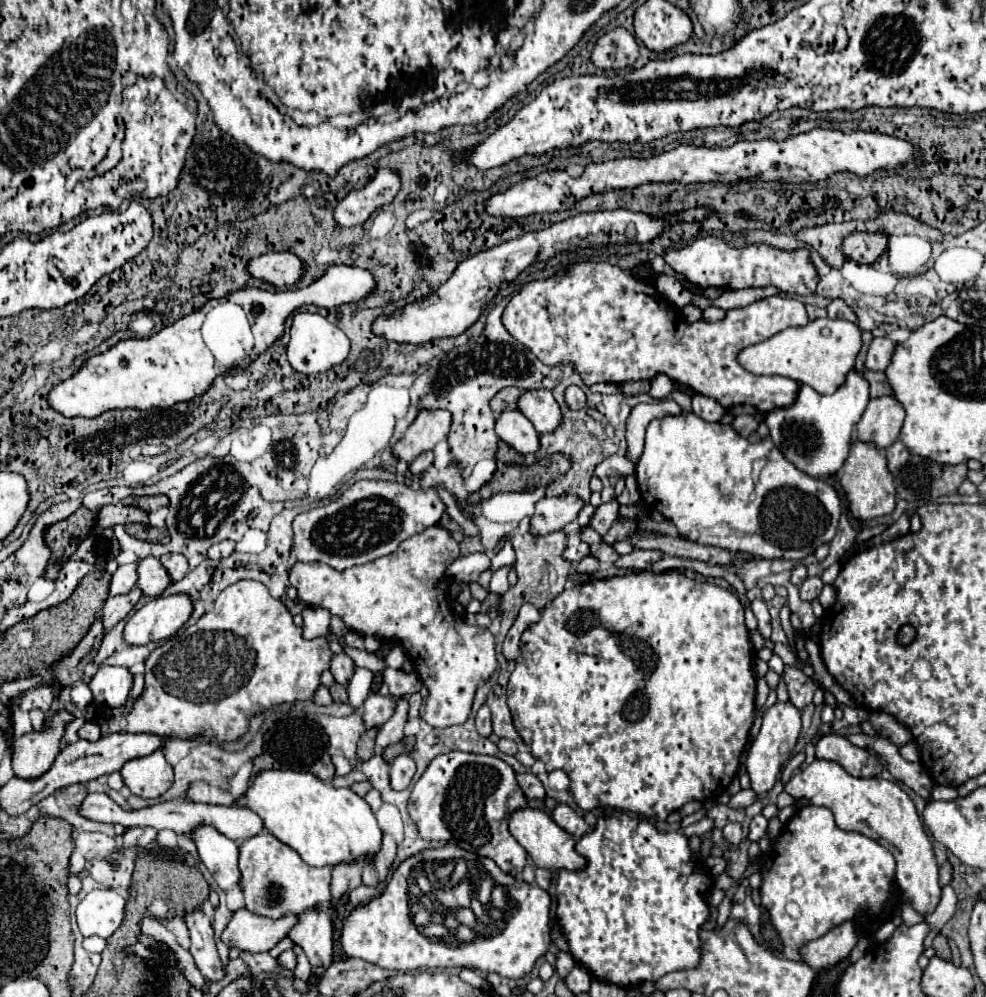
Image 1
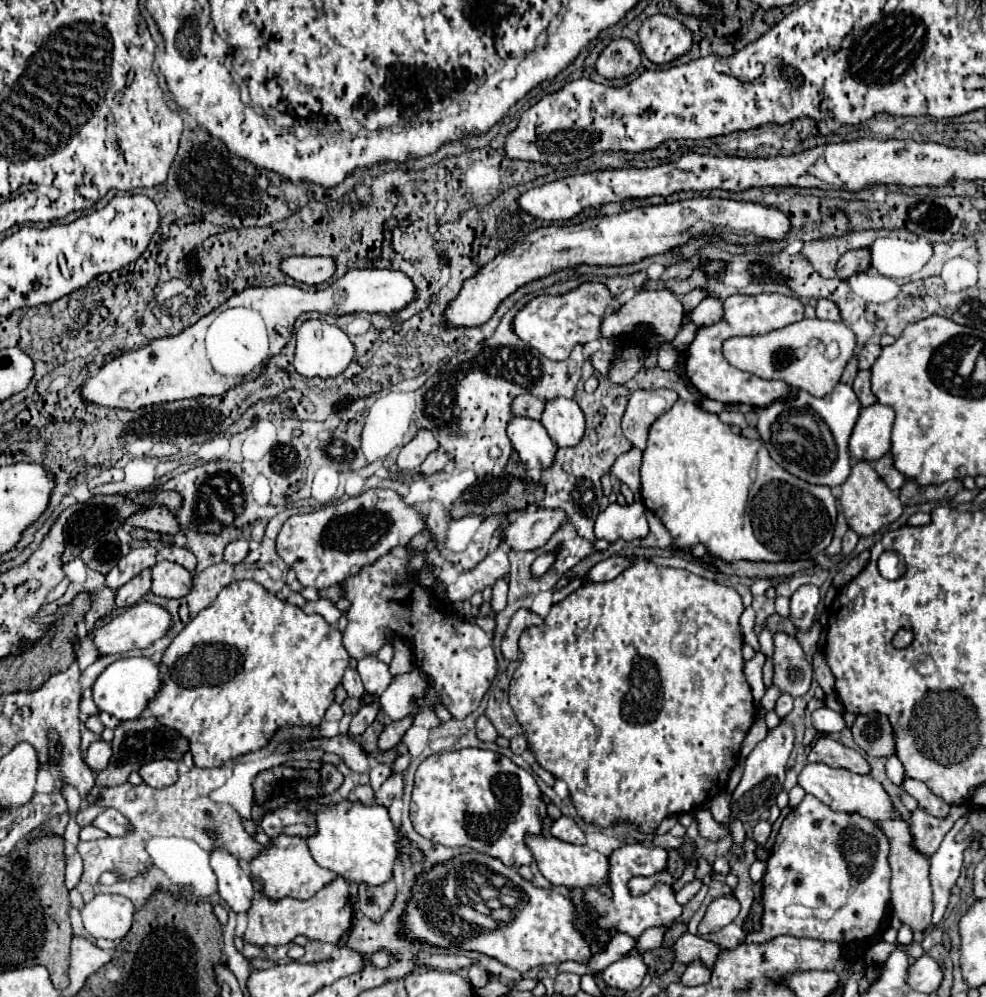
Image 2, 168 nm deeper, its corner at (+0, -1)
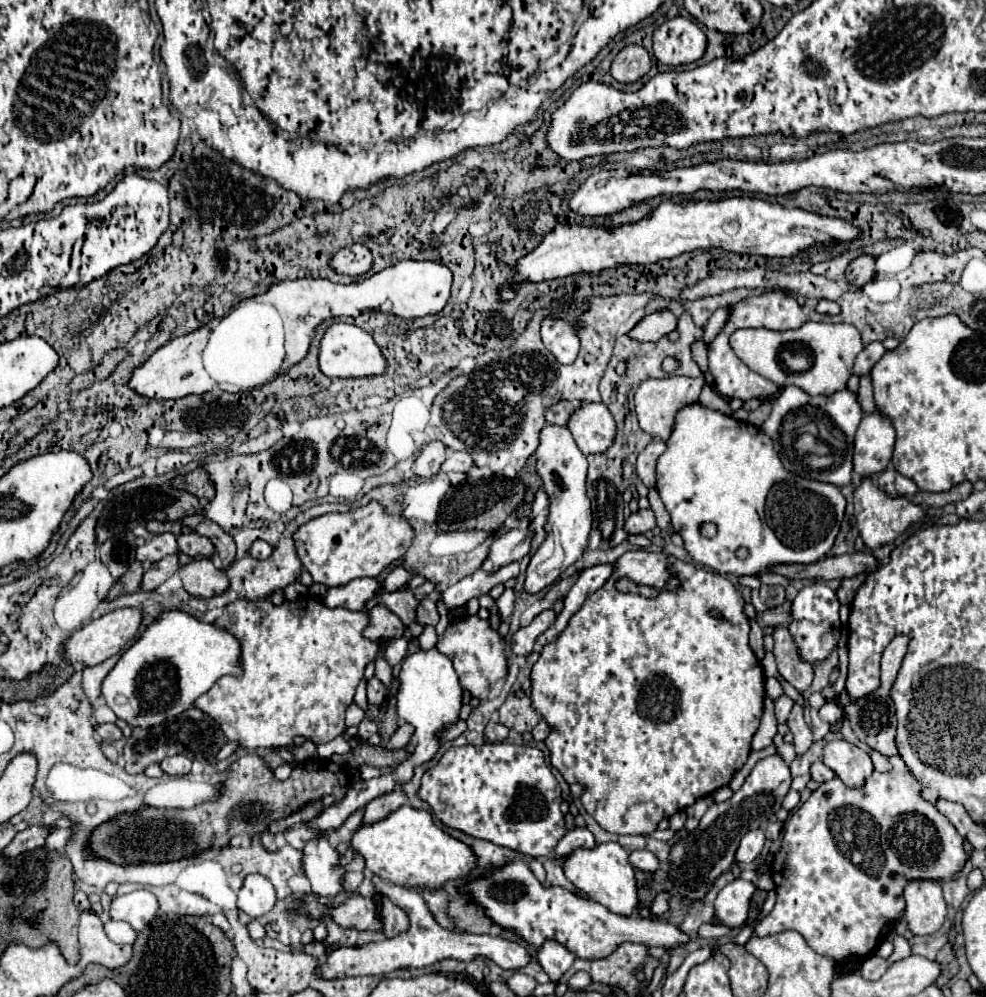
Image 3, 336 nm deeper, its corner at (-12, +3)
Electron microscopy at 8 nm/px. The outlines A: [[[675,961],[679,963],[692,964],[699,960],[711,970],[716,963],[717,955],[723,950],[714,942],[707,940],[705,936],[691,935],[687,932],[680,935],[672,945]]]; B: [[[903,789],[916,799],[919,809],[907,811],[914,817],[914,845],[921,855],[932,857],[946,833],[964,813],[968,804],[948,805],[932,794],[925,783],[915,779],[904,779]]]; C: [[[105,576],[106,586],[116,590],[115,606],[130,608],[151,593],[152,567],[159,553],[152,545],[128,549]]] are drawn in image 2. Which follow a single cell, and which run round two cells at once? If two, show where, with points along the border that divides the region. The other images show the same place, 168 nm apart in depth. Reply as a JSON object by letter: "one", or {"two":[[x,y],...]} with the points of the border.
{"A":"one","B":{"two":[[951,805],[946,818],[937,818],[919,808]]},"C":{"two":[[151,568],[144,568],[116,590]]}}

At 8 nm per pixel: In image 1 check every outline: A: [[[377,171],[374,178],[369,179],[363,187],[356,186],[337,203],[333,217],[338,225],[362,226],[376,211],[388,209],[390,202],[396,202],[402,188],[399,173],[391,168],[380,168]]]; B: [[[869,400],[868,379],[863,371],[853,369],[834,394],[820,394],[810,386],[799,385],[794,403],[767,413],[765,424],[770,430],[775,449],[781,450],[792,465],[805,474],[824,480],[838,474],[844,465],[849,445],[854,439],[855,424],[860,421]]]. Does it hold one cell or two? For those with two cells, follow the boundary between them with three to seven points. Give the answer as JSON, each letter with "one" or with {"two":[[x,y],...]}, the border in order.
{"A":"one","B":"one"}

